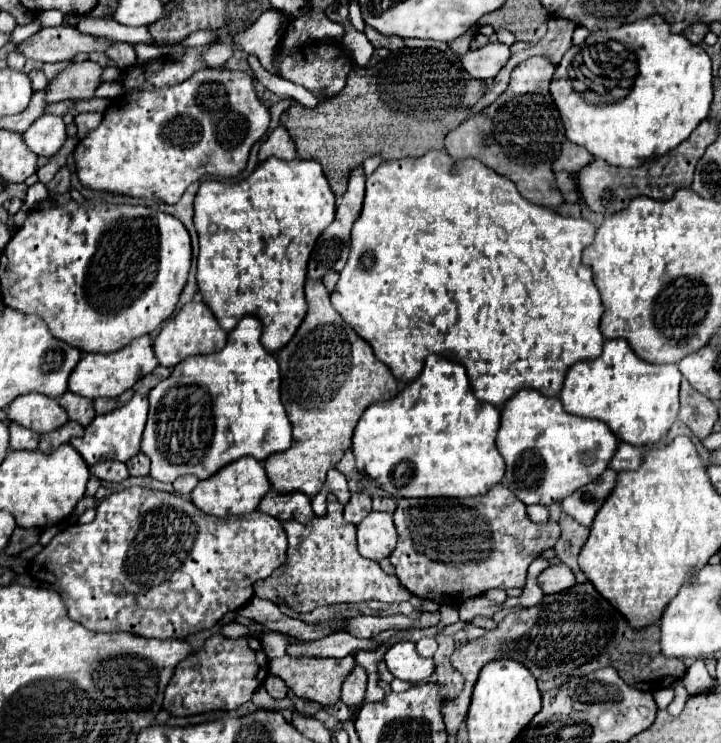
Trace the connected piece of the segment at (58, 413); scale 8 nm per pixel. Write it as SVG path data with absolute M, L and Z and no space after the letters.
M35 392L15 398L9 404L7 418L21 424L21 426L35 430L37 434L45 434L49 430L55 430L69 420L65 410L61 410L61 406L55 398L41 396Z

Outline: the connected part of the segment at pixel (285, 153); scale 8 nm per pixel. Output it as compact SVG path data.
M277 126L269 138L261 144L261 150L259 150L259 160L267 160L267 158L281 158L281 160L293 160L297 156L295 152L295 144L289 136L289 132L285 130L285 126Z

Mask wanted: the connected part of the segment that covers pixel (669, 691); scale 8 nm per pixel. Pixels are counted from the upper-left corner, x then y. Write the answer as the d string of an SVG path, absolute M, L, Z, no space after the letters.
M663 688L663 690L657 690L653 696L655 696L655 702L659 708L667 708L673 702L675 692L673 692L673 688Z

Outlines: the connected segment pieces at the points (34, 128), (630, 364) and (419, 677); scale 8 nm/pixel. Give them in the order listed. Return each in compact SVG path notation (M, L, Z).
M43 114L29 126L29 130L23 136L25 144L37 156L55 156L67 140L65 122L57 114Z
M621 338L605 340L603 354L583 364L585 368L579 368L577 362L567 370L559 394L569 414L601 420L615 436L635 446L655 444L669 432L679 412L681 372L677 364L649 364L637 358L631 346Z
M397 642L385 652L385 664L389 672L407 682L425 682L435 670L435 662L431 658L419 658L413 642Z

